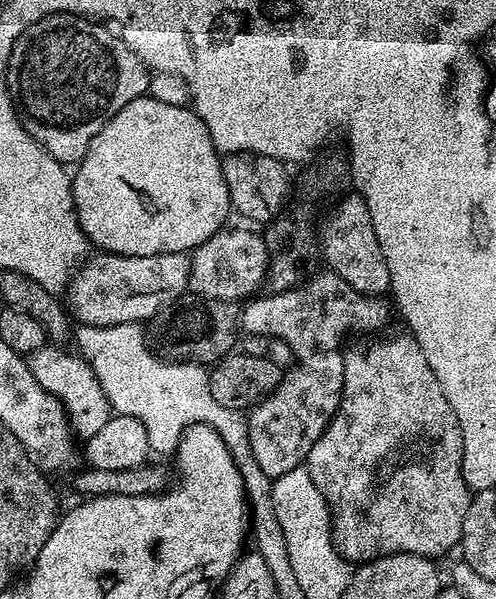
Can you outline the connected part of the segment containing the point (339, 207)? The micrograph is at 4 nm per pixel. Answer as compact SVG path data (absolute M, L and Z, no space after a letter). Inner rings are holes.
M359 194L351 195L345 195L321 223L321 257L324 262L326 260L325 265L331 272L338 274L354 290L363 295L384 296L392 286L390 266L386 266L386 258L382 258L382 246L378 246L378 234L374 234L364 197Z

